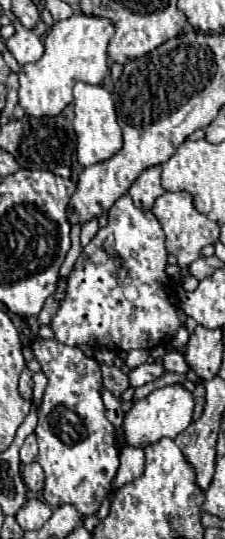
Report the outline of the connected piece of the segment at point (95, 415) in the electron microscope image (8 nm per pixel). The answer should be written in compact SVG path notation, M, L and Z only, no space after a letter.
M33 337L29 347L41 365L43 375L49 379L35 429L39 441L37 463L45 471L45 487L41 495L51 507L71 503L83 513L83 517L97 513L119 467L115 427L105 417L101 397L101 367L79 347L67 347L53 339Z

